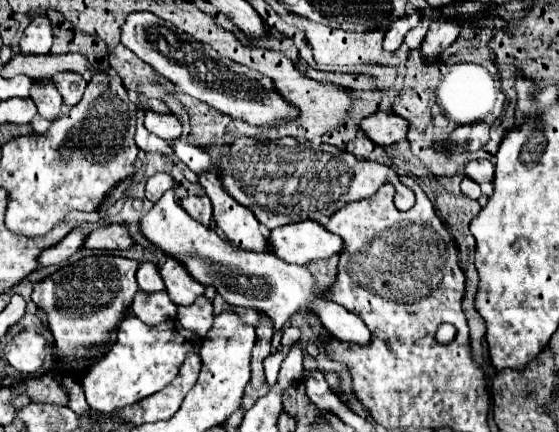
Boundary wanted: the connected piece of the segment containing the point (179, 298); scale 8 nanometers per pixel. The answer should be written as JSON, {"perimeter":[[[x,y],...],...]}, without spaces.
{"perimeter":[[[161,256],[157,266],[159,276],[165,282],[165,290],[175,306],[191,306],[205,292],[201,284],[193,282],[193,278],[185,274],[185,268],[179,262],[173,262],[173,258]]]}

